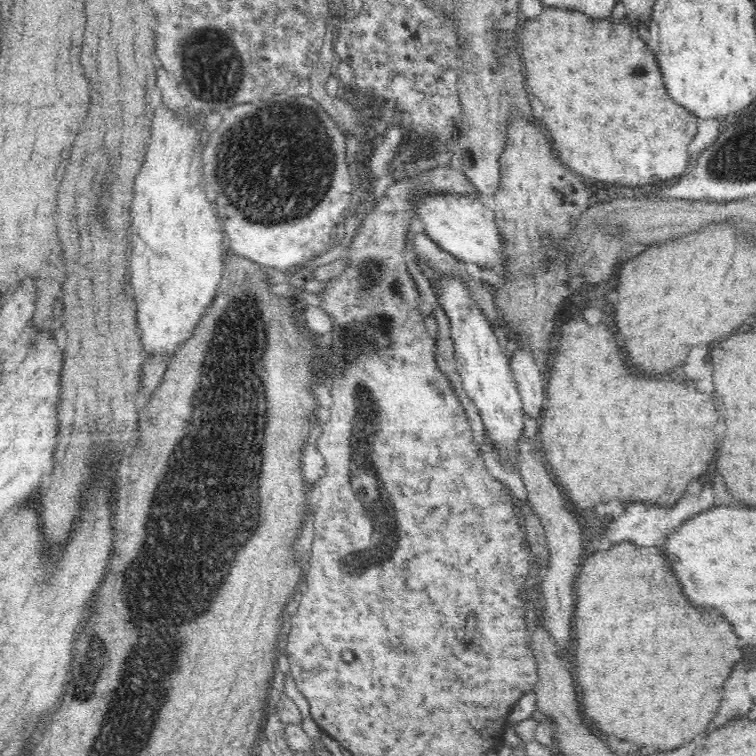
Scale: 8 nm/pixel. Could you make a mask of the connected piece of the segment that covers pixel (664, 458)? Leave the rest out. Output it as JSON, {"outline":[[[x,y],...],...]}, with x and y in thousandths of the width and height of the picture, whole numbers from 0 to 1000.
{"outline":[[[757,419],[742,425],[733,463],[721,496],[722,530],[709,579],[726,627],[746,652],[753,669],[761,676],[775,672],[778,677],[783,676],[783,669],[802,667],[807,661],[892,669],[907,652],[910,640],[934,624],[947,598],[950,574],[942,561],[950,550],[944,550],[942,526],[923,516],[910,516],[907,508],[892,503],[876,500],[876,505],[865,505],[870,500],[841,497],[825,479],[825,464],[813,448],[807,423],[788,430],[778,430],[772,421]]]}

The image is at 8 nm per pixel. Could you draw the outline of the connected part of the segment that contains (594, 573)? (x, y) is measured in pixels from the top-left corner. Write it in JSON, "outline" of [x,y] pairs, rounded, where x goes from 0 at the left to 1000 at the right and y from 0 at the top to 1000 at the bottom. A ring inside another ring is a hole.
{"outline":[[[820,717],[817,721],[810,721],[806,728],[786,730],[769,746],[761,770],[759,787],[762,807],[758,811],[757,825],[759,849],[755,858],[758,869],[755,885],[759,898],[765,902],[765,910],[770,913],[770,934],[774,937],[775,956],[788,960],[800,972],[815,974],[820,979],[833,979],[847,987],[865,987],[868,992],[889,992],[894,987],[905,987],[921,971],[931,968],[952,934],[955,907],[963,899],[966,886],[972,880],[971,876],[976,877],[976,873],[981,870],[981,860],[976,857],[976,844],[974,844],[968,828],[963,825],[963,820],[958,820],[958,815],[952,815],[947,810],[937,810],[937,807],[923,807],[923,804],[913,802],[913,796],[902,788],[899,772],[894,770],[894,765],[889,759],[889,750],[884,750],[884,745],[878,739],[878,726],[868,721],[841,724],[835,717]]]}

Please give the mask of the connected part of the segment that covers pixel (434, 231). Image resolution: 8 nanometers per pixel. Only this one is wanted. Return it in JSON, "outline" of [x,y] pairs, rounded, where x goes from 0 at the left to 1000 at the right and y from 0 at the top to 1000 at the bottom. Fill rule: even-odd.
{"outline":[[[631,253],[612,257],[563,257],[550,262],[549,287],[560,299],[561,307],[585,329],[602,339],[606,345],[624,347],[635,354],[661,357],[669,347],[664,332],[664,313],[651,274],[630,271]]]}

